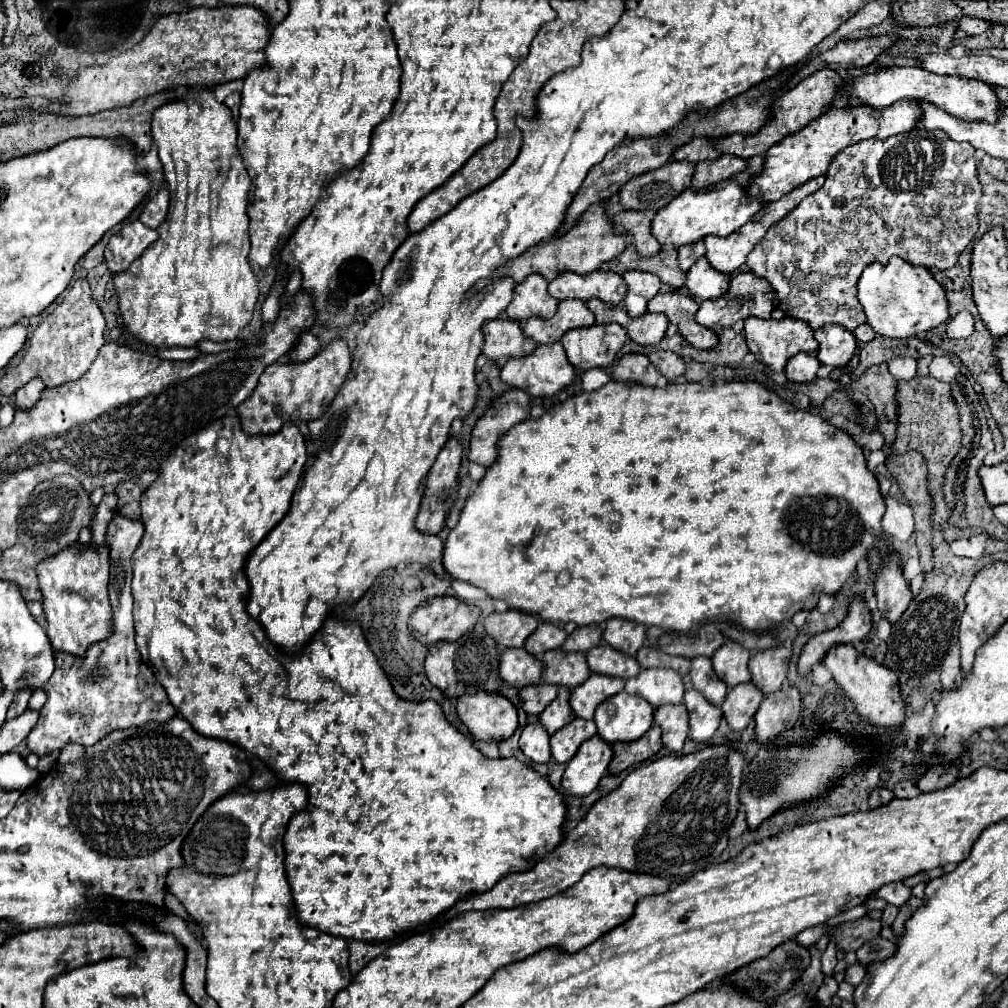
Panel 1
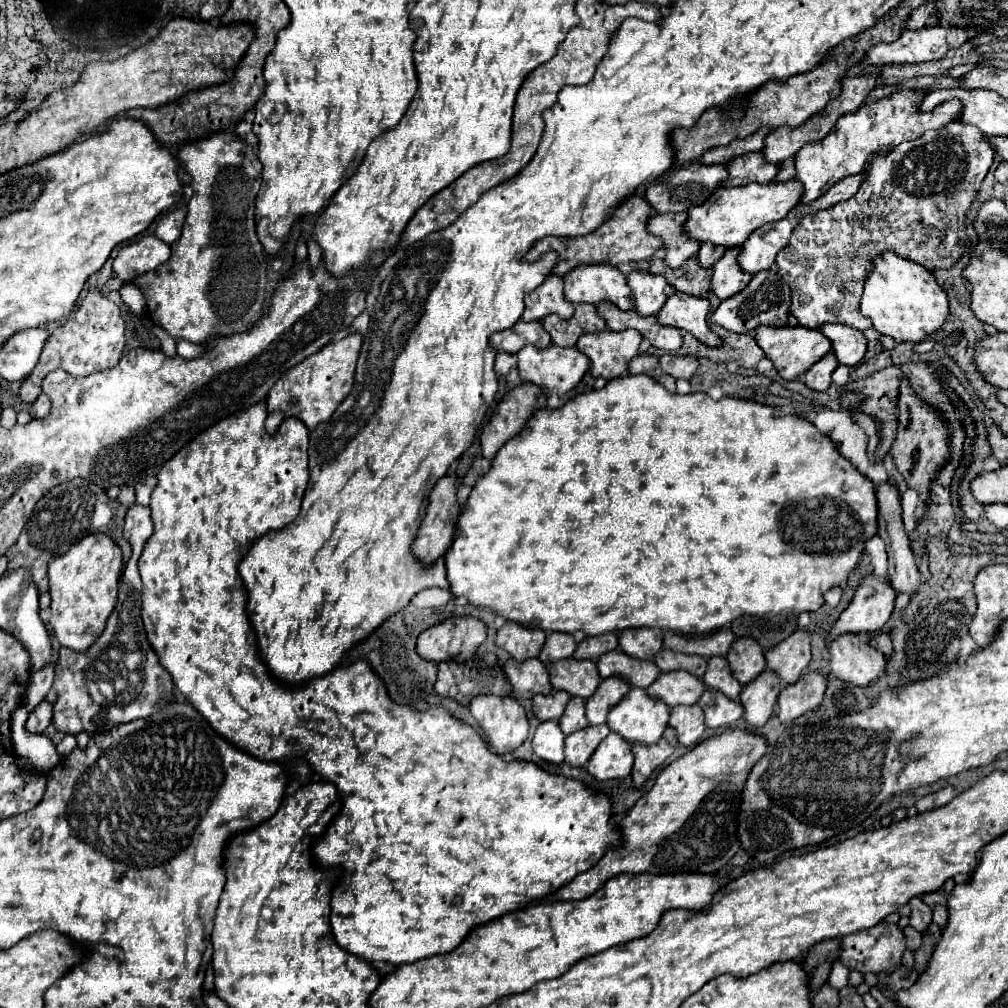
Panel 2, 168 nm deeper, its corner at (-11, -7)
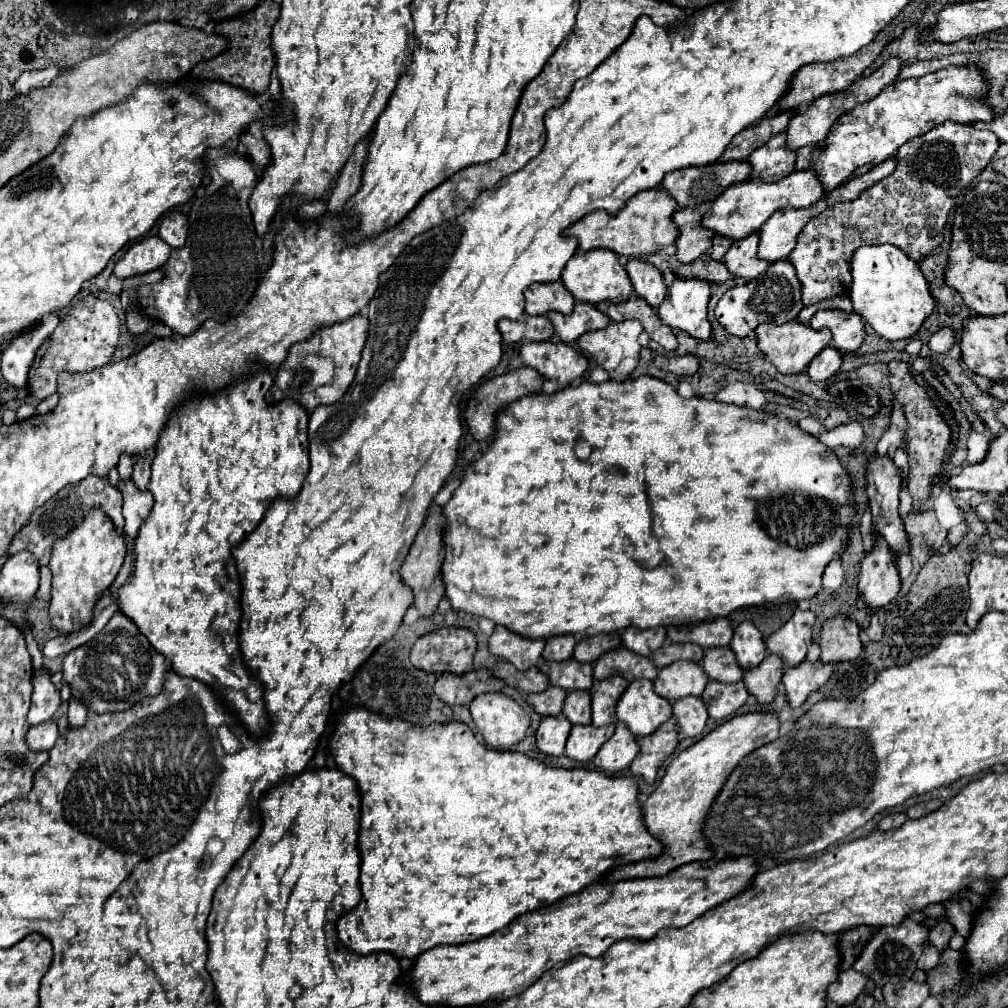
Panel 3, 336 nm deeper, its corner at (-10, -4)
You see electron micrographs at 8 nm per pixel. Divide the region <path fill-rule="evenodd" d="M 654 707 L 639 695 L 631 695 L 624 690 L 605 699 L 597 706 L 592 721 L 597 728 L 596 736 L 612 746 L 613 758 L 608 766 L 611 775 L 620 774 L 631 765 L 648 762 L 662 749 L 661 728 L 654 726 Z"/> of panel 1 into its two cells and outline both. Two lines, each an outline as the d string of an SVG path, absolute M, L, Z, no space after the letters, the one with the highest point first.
M621 690L597 706L592 721L597 728L596 736L612 746L613 743L634 743L641 739L654 726L653 714L654 707L648 701L639 695L631 695Z
M651 726L649 731L634 743L613 743L613 758L607 773L617 775L629 769L631 765L644 764L653 755L657 755L660 749L662 749L662 732L661 728L656 726Z

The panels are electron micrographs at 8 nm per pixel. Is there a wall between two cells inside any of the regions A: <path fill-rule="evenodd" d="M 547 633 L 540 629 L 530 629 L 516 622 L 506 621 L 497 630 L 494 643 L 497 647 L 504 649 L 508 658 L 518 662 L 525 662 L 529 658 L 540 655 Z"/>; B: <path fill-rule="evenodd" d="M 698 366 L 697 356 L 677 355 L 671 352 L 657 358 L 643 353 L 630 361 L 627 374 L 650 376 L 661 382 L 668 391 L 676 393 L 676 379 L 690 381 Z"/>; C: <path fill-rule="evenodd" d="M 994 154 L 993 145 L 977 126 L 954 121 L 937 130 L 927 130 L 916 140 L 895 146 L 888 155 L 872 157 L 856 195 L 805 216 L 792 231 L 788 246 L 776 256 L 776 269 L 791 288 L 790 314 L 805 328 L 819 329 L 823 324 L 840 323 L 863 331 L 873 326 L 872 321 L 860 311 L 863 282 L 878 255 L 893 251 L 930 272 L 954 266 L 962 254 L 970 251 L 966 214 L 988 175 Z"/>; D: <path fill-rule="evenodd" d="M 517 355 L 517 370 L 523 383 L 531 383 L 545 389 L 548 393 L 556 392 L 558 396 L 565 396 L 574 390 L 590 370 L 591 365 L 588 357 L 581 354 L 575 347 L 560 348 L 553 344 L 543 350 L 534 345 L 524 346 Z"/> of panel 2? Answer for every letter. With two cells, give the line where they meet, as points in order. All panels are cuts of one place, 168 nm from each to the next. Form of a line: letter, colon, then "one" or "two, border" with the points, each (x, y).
A: one
B: two, border (659, 358), (658, 362), (661, 368), (675, 379)
C: one
D: one

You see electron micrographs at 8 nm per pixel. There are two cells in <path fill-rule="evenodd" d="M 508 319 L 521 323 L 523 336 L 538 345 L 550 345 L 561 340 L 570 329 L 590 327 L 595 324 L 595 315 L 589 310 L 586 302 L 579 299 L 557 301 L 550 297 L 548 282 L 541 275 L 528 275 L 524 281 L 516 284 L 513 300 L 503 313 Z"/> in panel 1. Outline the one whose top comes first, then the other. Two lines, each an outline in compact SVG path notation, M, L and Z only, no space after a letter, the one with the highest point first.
M538 274L528 275L524 281L516 284L513 300L507 305L503 315L520 323L530 317L551 319L559 302L550 297L546 279Z
M567 299L559 302L558 309L551 319L530 317L521 323L523 336L538 345L550 345L561 340L570 329L590 327L595 324L595 315L586 302Z

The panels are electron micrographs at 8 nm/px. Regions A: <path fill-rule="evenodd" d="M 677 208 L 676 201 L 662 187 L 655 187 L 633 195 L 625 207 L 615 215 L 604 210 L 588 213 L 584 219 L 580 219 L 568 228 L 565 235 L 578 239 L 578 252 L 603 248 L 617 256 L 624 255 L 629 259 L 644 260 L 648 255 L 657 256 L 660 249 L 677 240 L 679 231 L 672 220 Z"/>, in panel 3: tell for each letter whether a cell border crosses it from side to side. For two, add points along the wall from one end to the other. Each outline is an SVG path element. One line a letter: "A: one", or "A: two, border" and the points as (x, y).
A: one

